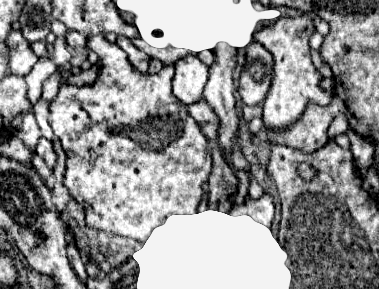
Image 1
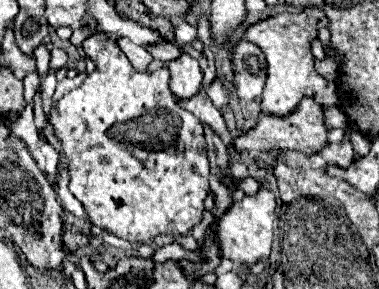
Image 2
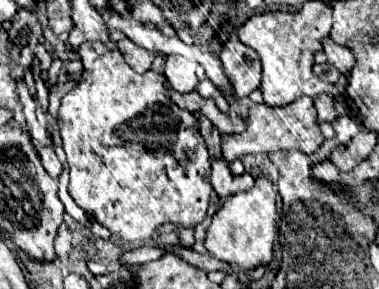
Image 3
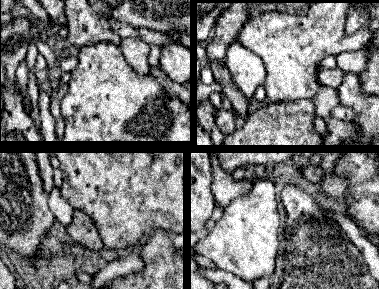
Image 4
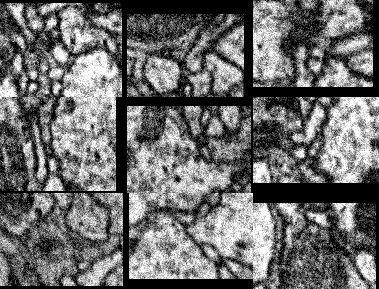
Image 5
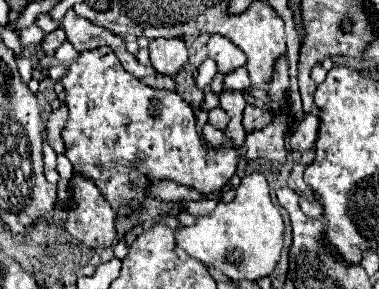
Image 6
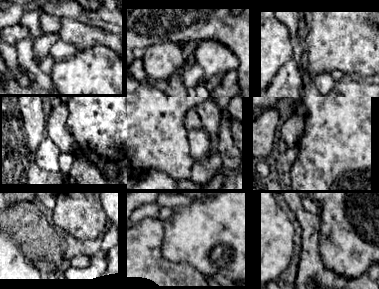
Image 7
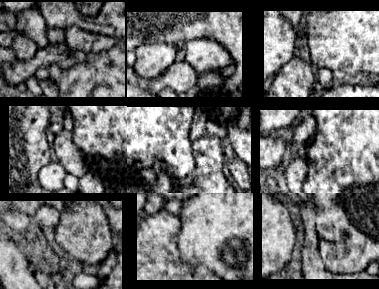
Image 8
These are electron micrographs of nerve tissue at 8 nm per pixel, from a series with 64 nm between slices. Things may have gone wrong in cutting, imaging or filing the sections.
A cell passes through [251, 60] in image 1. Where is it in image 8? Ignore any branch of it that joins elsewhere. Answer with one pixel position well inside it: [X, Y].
[207, 58]

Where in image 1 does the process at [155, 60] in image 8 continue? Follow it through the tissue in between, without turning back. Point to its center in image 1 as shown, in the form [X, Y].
[190, 76]

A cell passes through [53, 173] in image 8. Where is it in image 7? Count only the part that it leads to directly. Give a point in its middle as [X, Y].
[48, 156]

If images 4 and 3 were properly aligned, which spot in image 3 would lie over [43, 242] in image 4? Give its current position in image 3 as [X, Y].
[50, 234]

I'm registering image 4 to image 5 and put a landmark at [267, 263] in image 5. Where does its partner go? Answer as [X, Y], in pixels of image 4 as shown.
[272, 261]

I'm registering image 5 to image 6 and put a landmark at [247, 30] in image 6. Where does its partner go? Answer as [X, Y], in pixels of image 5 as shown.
[237, 43]

